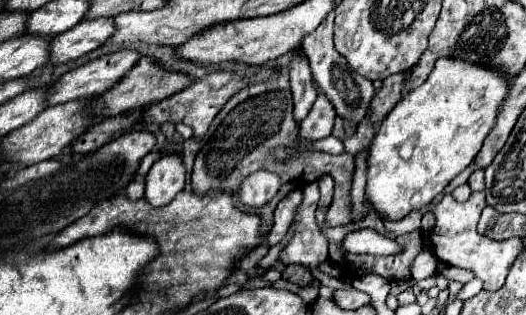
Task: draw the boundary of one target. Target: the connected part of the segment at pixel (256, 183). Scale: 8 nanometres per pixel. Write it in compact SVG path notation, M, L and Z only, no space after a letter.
M257 171L243 181L239 195L247 207L261 207L277 193L279 187L281 181L277 175L269 171Z

